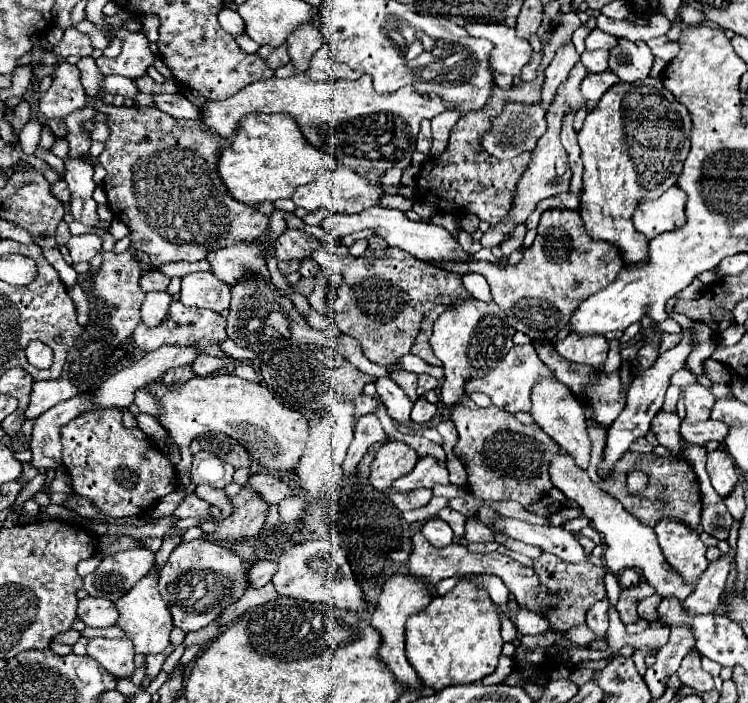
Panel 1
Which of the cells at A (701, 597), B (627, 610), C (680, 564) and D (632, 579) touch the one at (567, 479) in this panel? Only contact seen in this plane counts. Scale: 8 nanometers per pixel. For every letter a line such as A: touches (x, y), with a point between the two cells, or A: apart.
A: touches (691, 592)
B: touches (649, 584)
C: touches (666, 560)
D: touches (631, 567)

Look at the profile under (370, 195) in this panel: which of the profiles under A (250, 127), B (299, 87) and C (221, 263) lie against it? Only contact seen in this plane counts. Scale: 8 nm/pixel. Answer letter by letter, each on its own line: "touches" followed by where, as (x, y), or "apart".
A: touches (332, 193)
B: touches (349, 167)
C: apart

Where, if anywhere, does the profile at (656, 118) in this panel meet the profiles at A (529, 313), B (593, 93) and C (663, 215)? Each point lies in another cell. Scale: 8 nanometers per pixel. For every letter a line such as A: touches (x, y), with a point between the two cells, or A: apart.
A: touches (600, 240)
B: touches (606, 91)
C: touches (639, 205)

